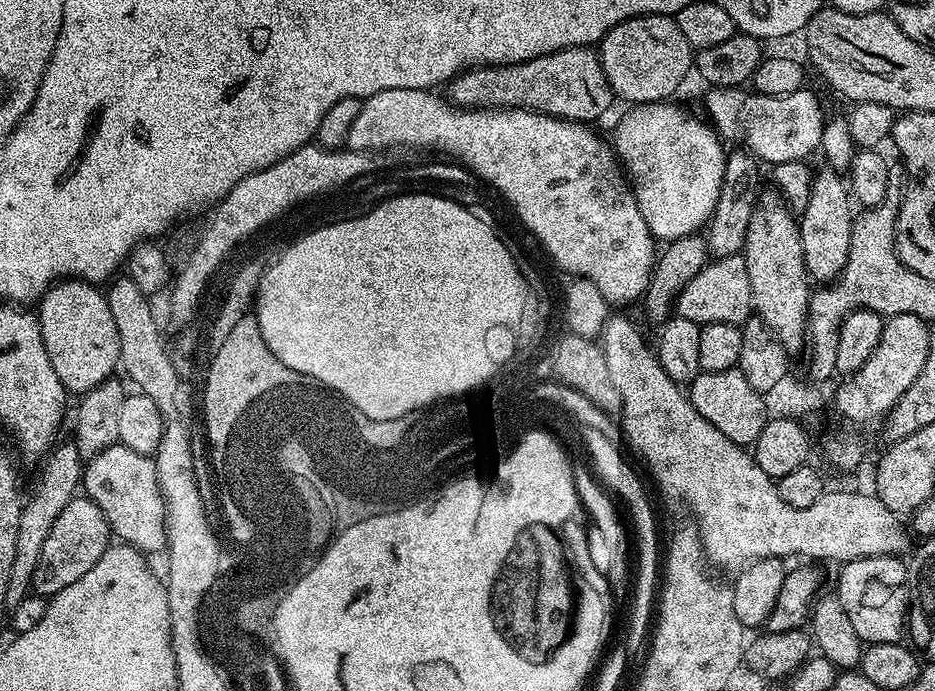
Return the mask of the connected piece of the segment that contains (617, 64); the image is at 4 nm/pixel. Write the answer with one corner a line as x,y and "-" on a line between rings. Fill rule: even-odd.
635,16
610,29
598,45
602,70
612,87
613,97
628,100
629,105
658,104
667,101
680,88
680,83
694,68
694,50
682,30
678,30
675,19
670,16

